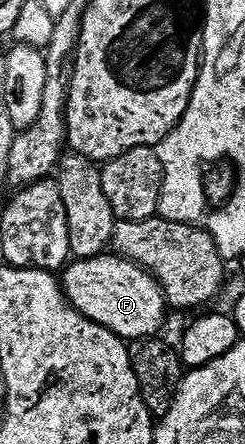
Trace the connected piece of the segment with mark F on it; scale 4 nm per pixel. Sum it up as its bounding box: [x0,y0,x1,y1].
[60,255,168,343]

